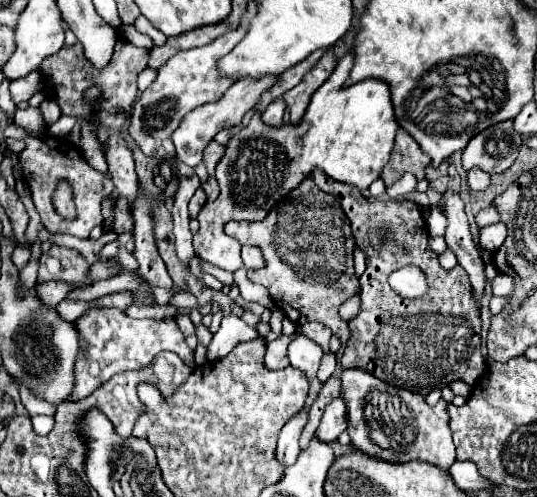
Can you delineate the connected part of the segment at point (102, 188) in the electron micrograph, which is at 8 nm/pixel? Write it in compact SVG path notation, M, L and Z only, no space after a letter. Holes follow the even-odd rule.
M47 135L47 137L25 137L23 143L25 143L25 149L19 153L19 161L23 167L23 177L31 189L31 197L33 197L33 203L37 207L37 213L41 215L41 223L53 235L55 233L69 233L69 235L87 239L91 229L95 225L103 223L101 201L109 193L113 193L113 181L109 181L107 173L95 171L71 143L65 143L57 137L51 137L51 135ZM61 181L67 181L71 185L73 201L77 207L75 219L65 219L59 213L55 213L55 209L53 209L53 191L57 189L57 185Z

